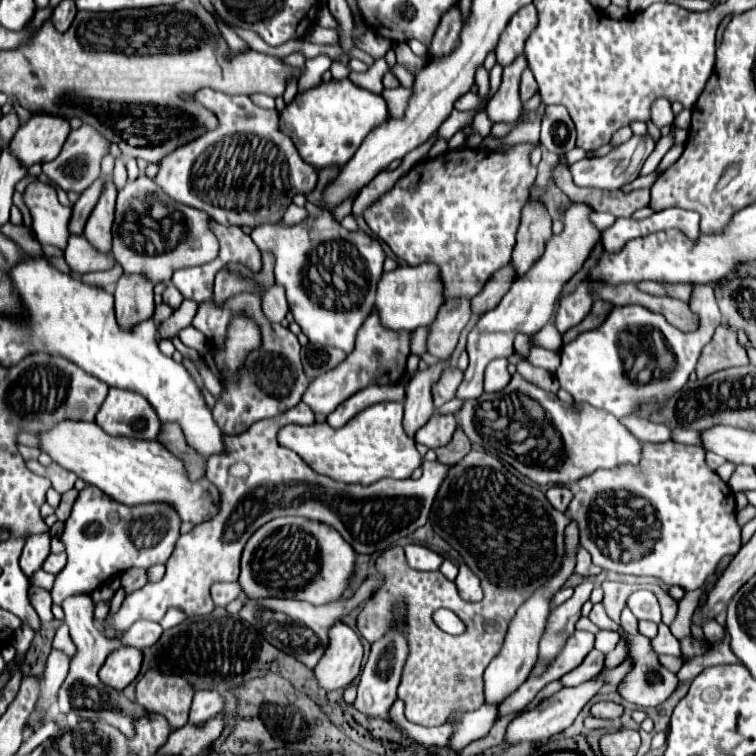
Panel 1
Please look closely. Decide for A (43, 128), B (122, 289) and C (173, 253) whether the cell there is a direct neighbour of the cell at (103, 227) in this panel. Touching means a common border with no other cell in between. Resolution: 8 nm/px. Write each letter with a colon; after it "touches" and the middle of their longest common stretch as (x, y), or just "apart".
A: apart
B: apart
C: touches (113, 222)

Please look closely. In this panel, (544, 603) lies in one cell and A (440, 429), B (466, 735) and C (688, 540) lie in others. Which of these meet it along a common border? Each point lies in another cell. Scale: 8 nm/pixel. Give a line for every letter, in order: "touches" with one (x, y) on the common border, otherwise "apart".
A: apart
B: touches (491, 703)
C: touches (578, 529)

